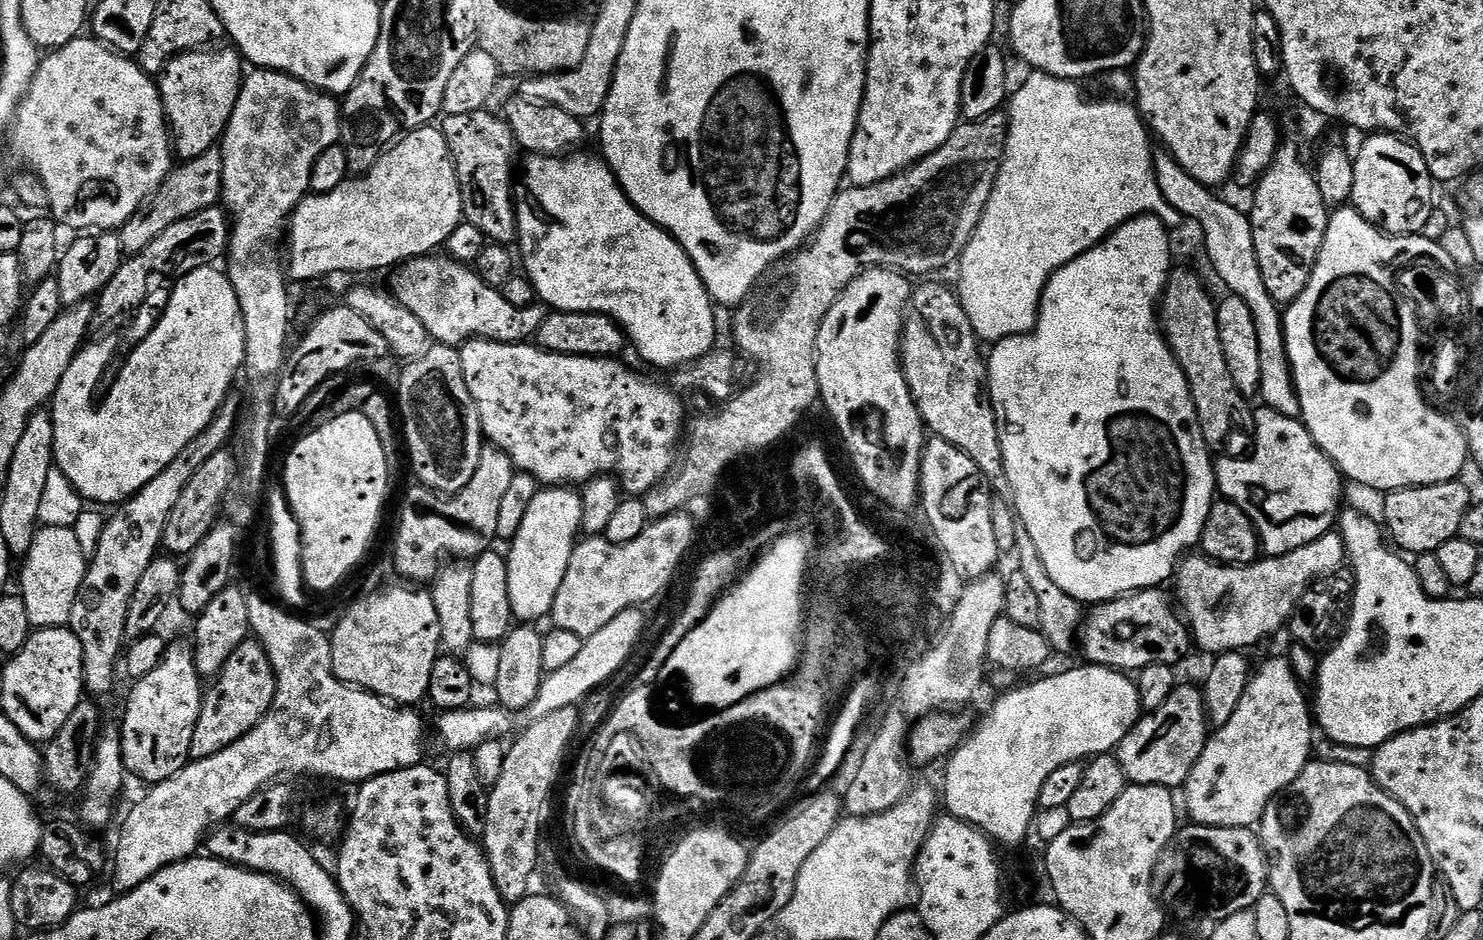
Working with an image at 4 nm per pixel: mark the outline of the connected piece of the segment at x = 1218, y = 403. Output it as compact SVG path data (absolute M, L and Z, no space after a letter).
M1179 270L1169 275L1158 305L1158 323L1186 374L1198 410L1202 438L1209 446L1227 442L1236 423L1247 414L1249 404L1238 386L1234 386L1234 378L1230 378L1230 366L1226 366L1226 354L1222 354L1222 338L1218 334L1216 305L1217 301L1204 289L1198 273Z

